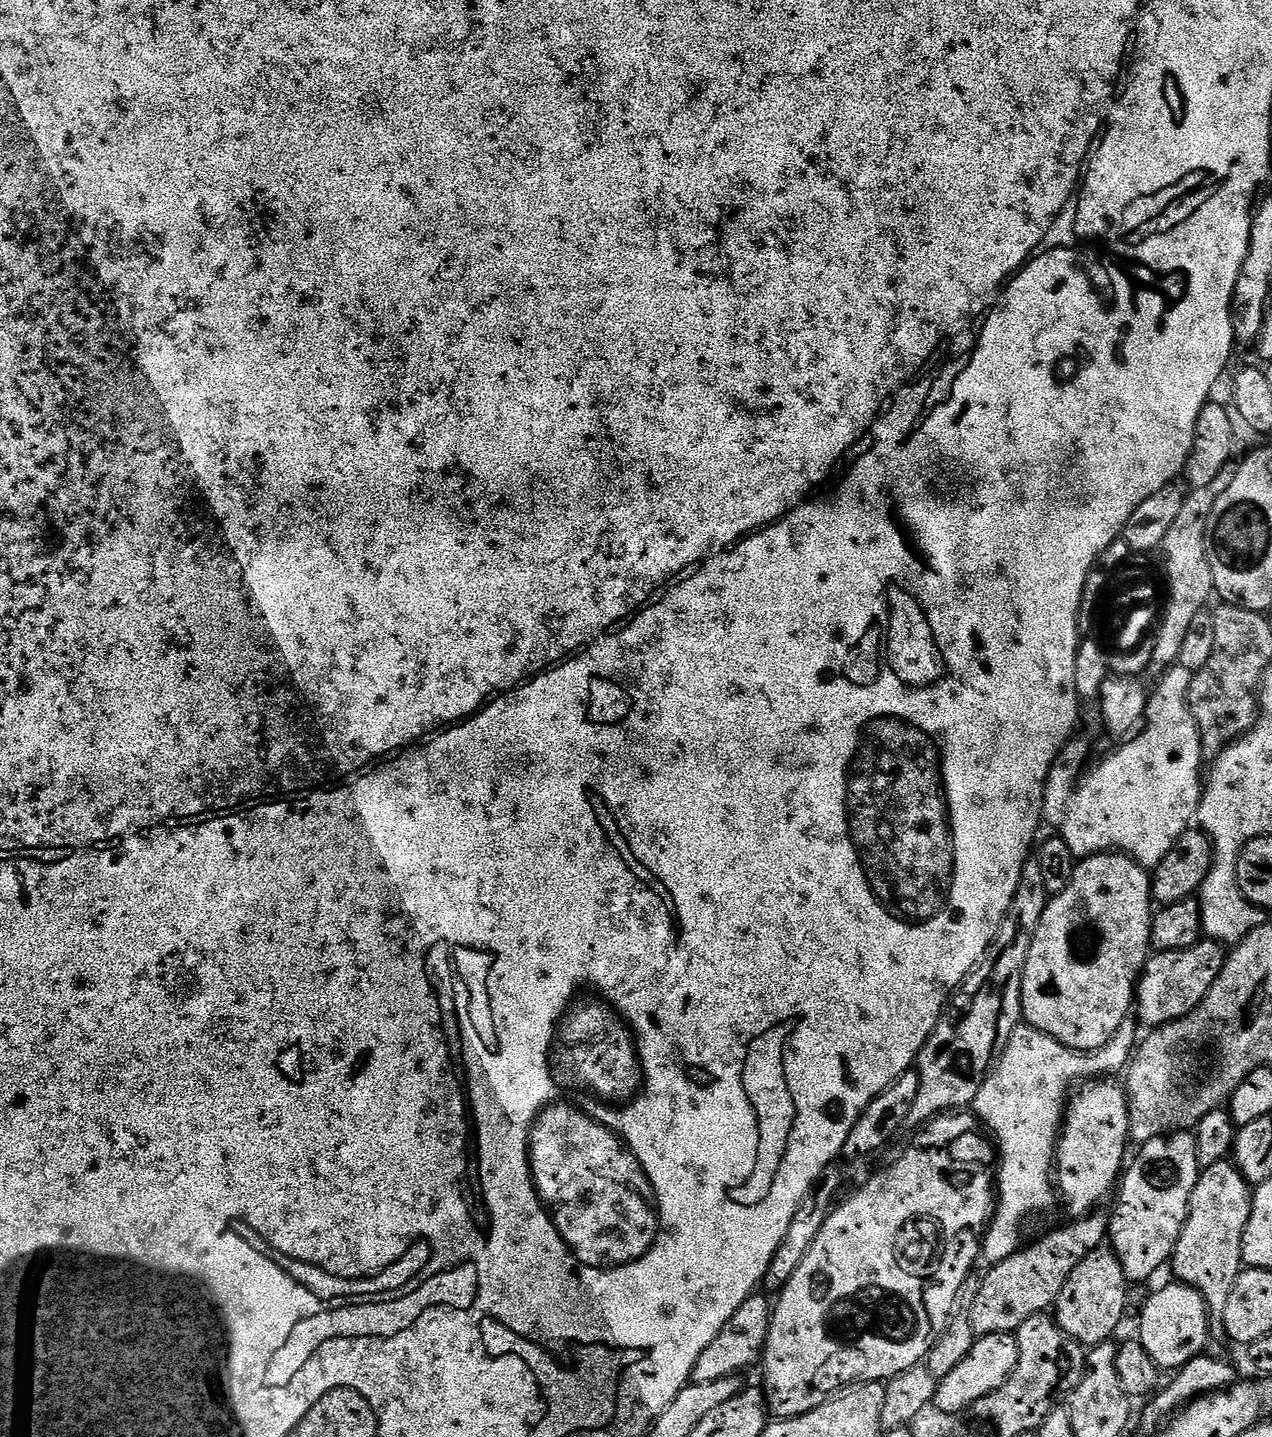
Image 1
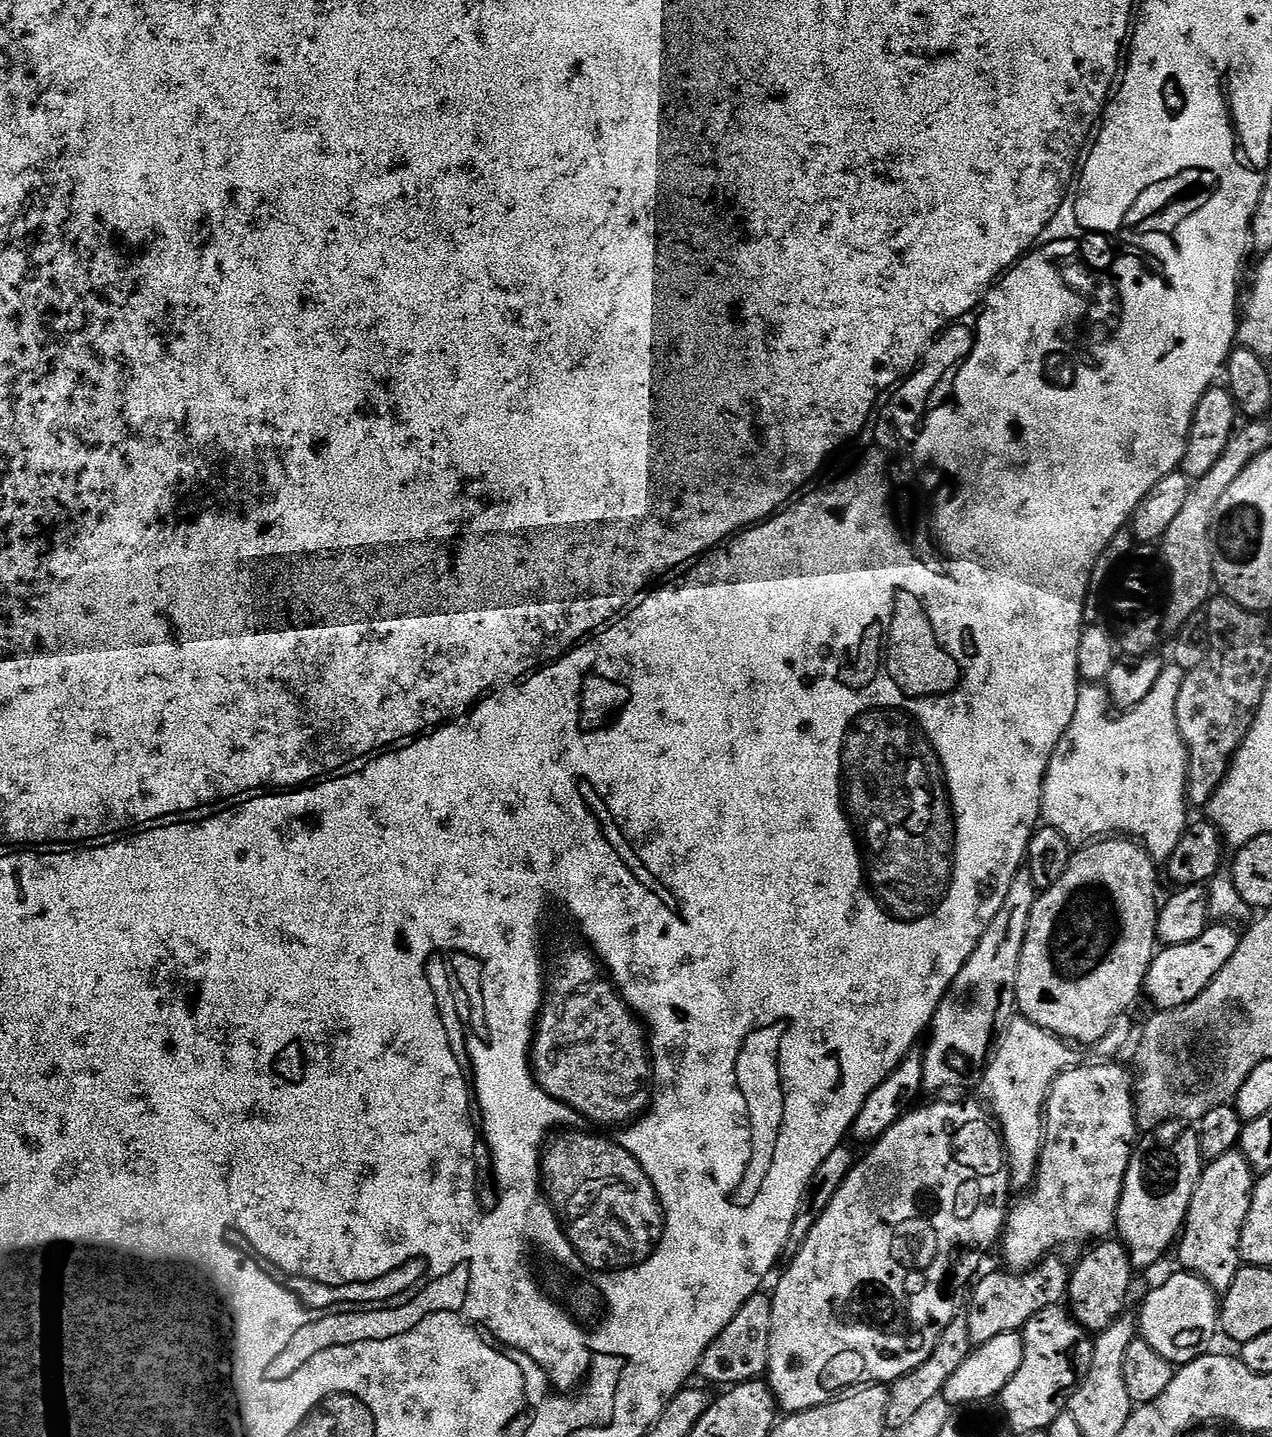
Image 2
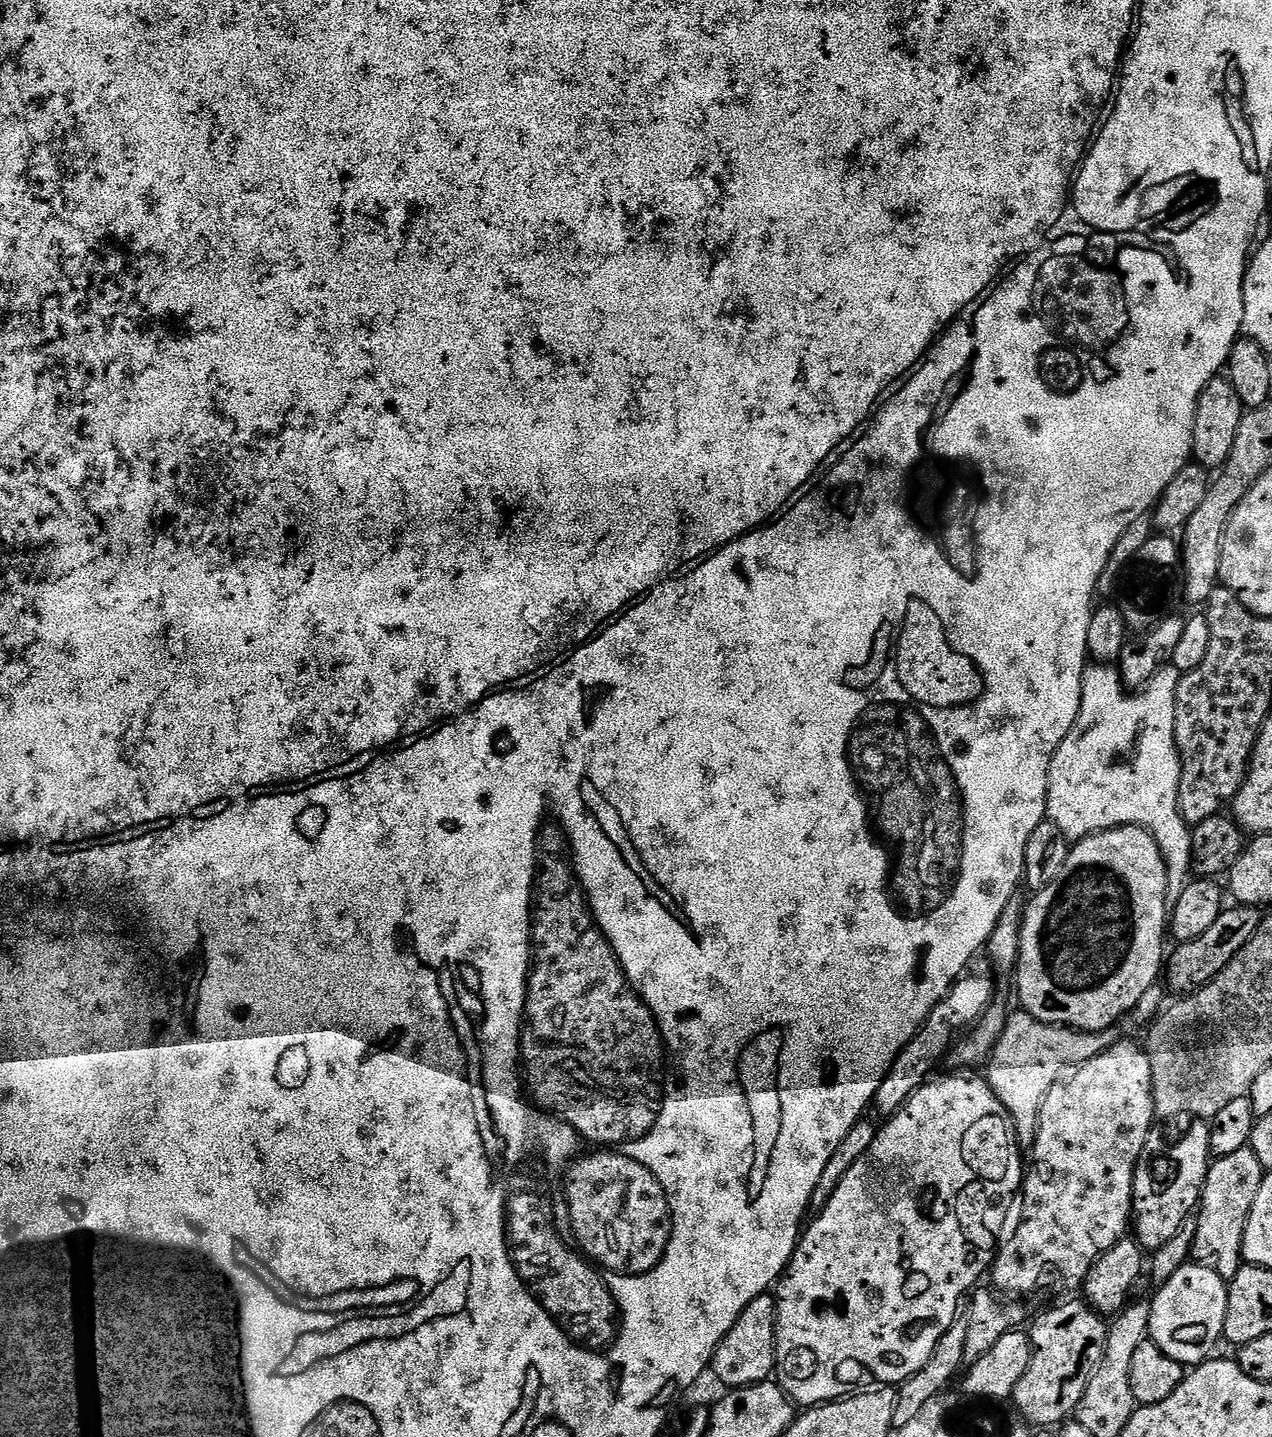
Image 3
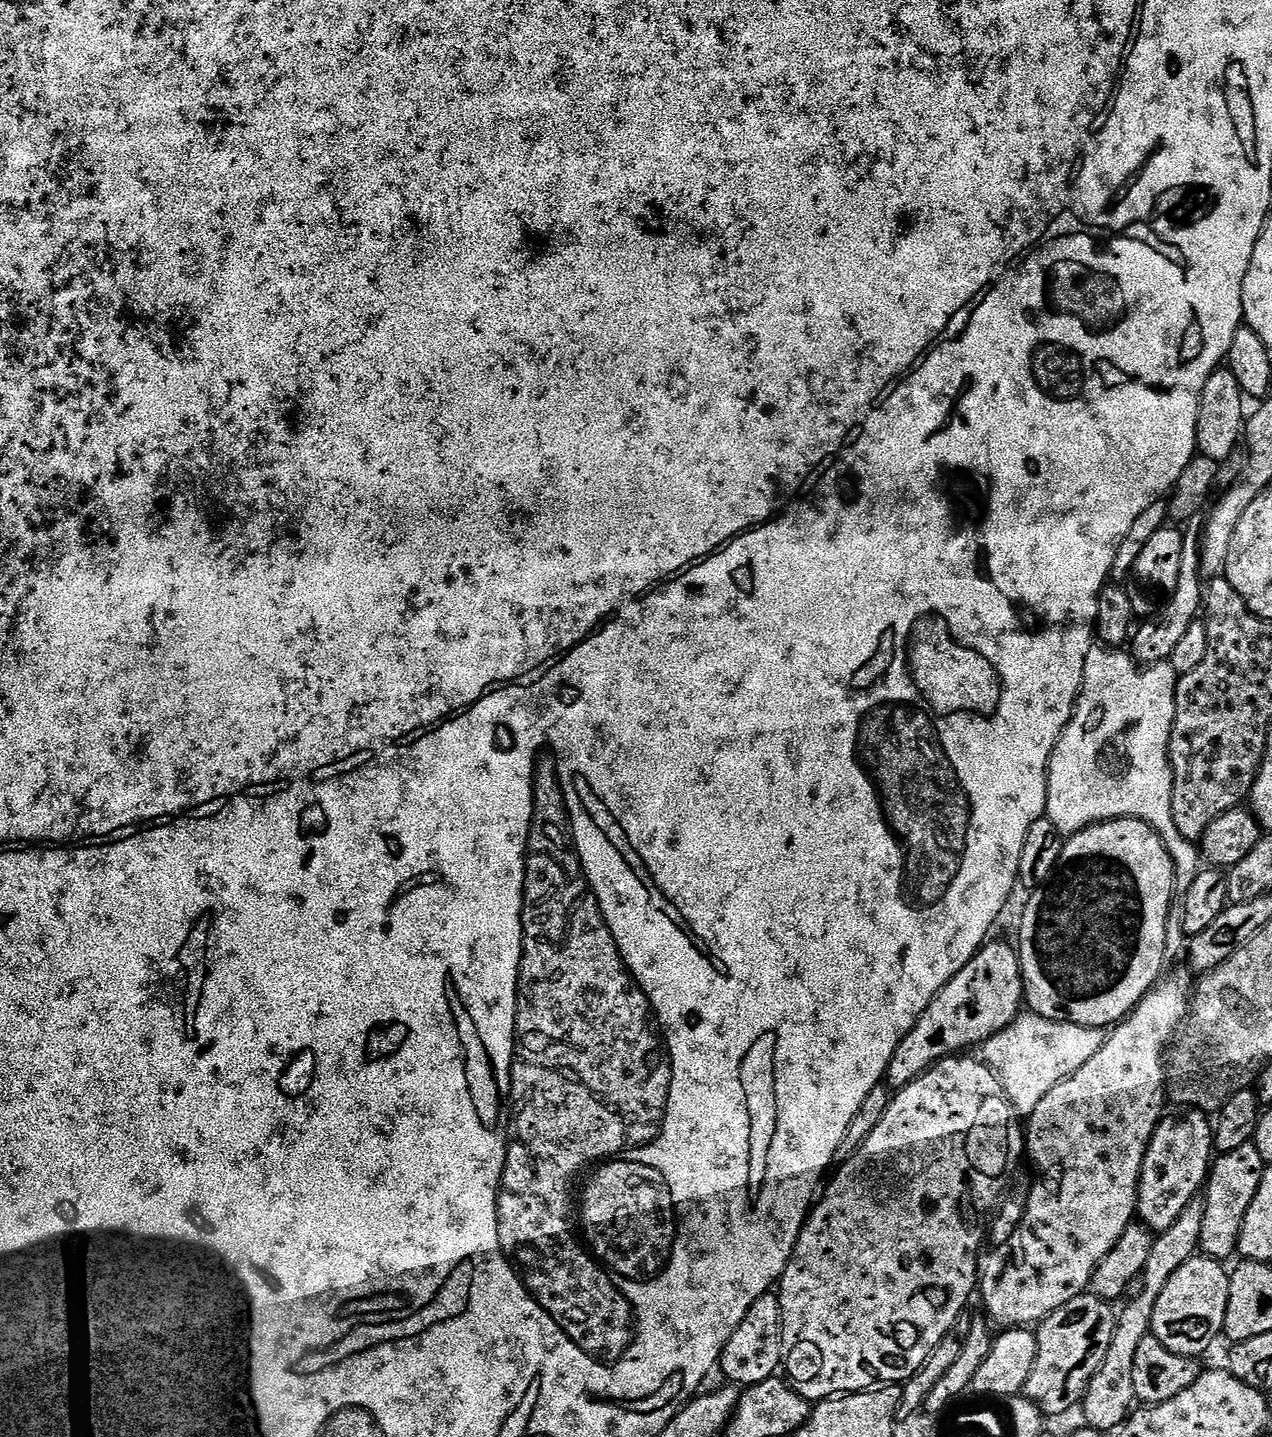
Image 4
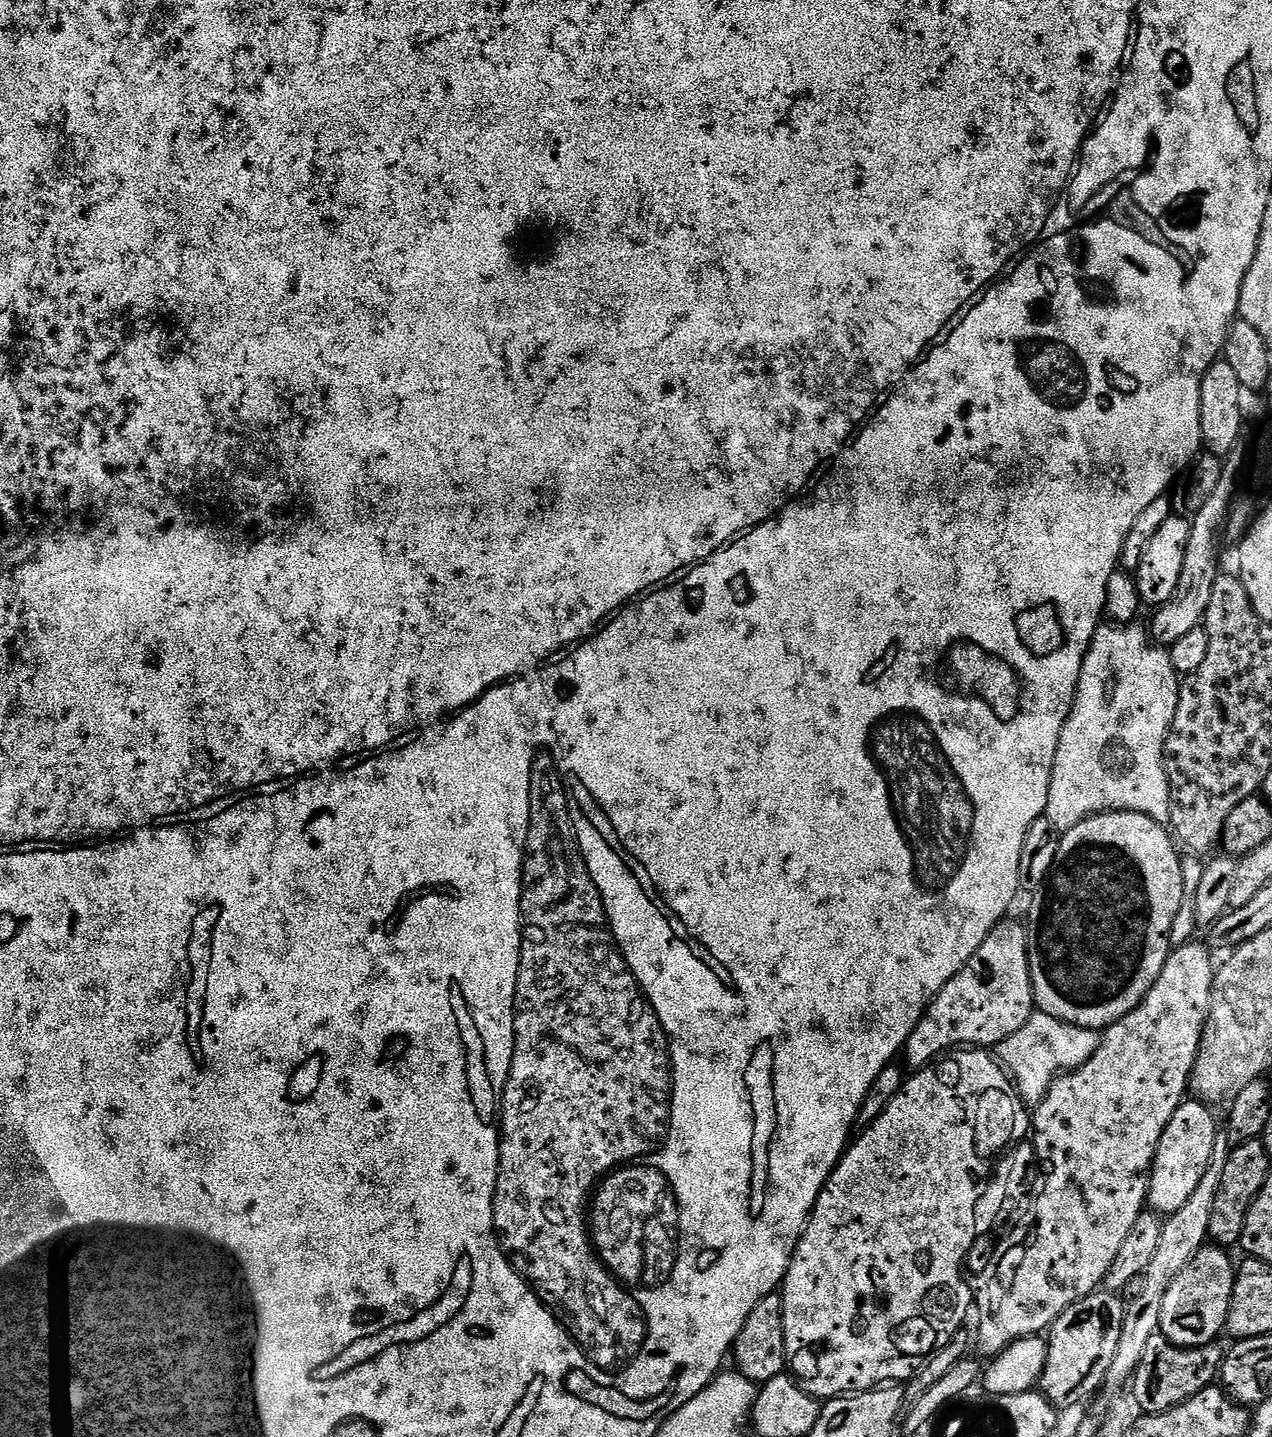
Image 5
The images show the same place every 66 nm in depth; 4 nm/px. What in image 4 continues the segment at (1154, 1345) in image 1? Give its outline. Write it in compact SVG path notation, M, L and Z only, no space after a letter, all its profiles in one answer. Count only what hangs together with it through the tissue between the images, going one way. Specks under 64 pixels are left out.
M1203 1254L1191 1256L1186 1263L1178 1266L1178 1270L1174 1270L1170 1282L1166 1282L1166 1290L1162 1290L1162 1294L1158 1294L1158 1302L1154 1306L1154 1318L1150 1329L1151 1335L1156 1336L1158 1342L1162 1342L1162 1346L1166 1346L1166 1350L1174 1350L1174 1354L1193 1358L1203 1357L1203 1352L1215 1342L1216 1335L1219 1337L1224 1331L1226 1302L1230 1294L1229 1275L1229 1269L1221 1261L1213 1260L1211 1256Z

